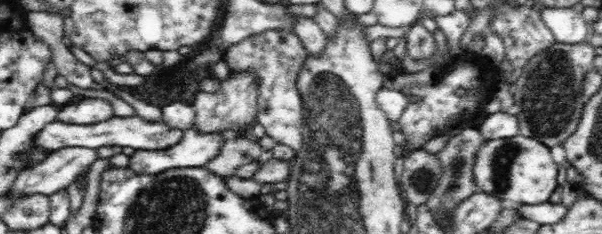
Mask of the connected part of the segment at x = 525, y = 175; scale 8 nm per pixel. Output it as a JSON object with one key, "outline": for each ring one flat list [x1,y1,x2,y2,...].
{"outline":[[518,134,507,138,483,139,475,151,474,183,479,191,496,195,506,204,543,204,556,187,558,164,551,149,533,137]]}

